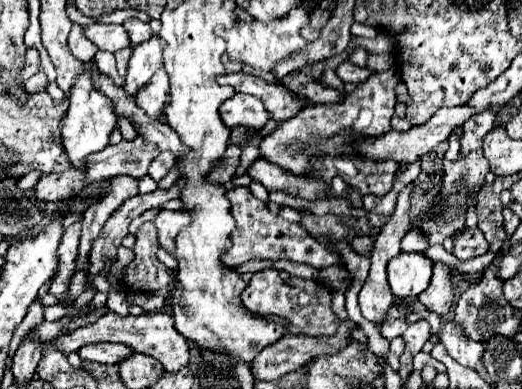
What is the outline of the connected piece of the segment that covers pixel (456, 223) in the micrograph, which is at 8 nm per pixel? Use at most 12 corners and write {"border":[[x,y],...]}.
{"border":[[493,109],[463,125],[459,159],[443,159],[441,199],[413,225],[429,245],[465,227],[489,173],[481,151]]}

